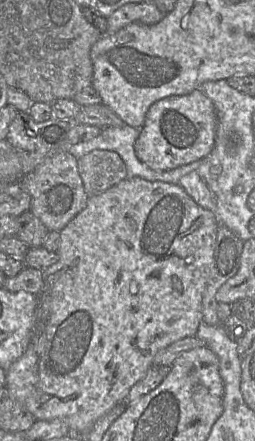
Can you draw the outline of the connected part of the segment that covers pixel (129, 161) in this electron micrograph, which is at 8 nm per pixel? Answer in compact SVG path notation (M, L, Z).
M127 124L119 127L102 128L97 137L70 146L68 152L79 159L97 149L114 151L125 163L127 177L139 177L148 181L162 181L171 184L178 184L183 176L200 166L201 160L197 160L171 170L152 170L142 163L135 154L134 143L139 136L139 131L140 129Z

